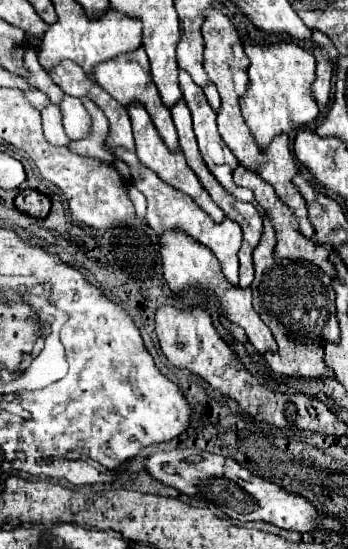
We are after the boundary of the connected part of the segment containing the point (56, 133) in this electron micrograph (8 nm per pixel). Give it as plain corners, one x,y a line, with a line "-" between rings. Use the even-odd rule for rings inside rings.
48,104
46,108
41,111
42,127
44,136
50,144
54,146
68,146
72,140
66,136
64,126
62,126
62,116
56,104

